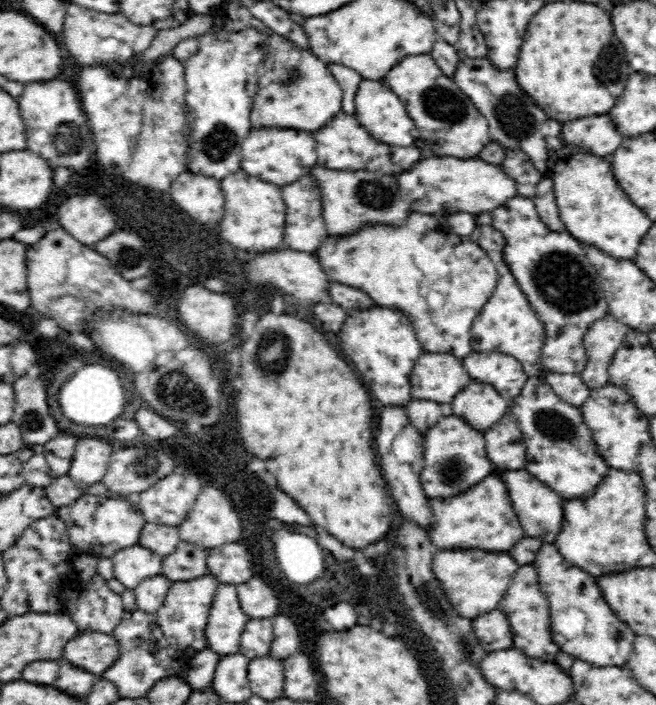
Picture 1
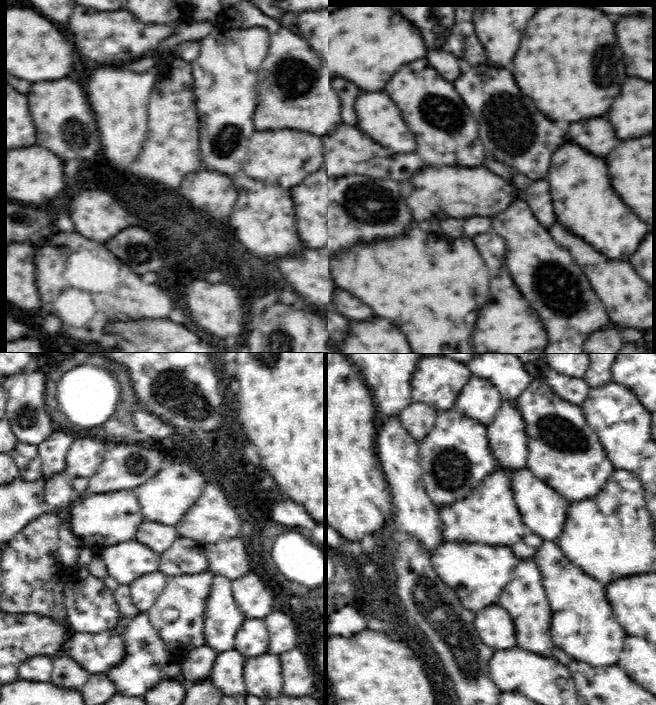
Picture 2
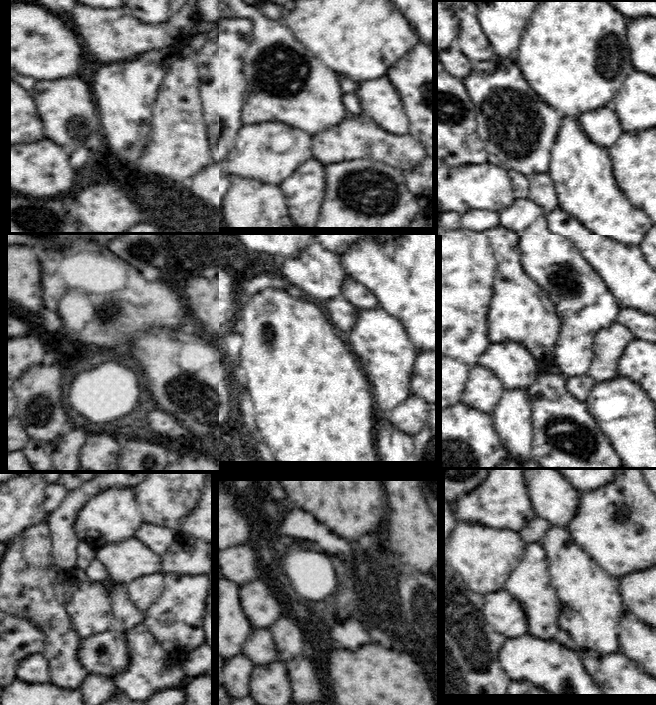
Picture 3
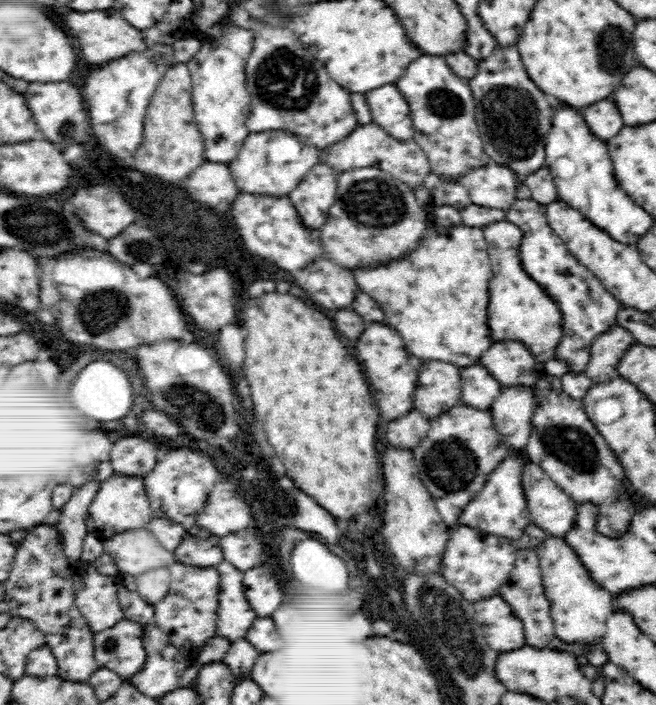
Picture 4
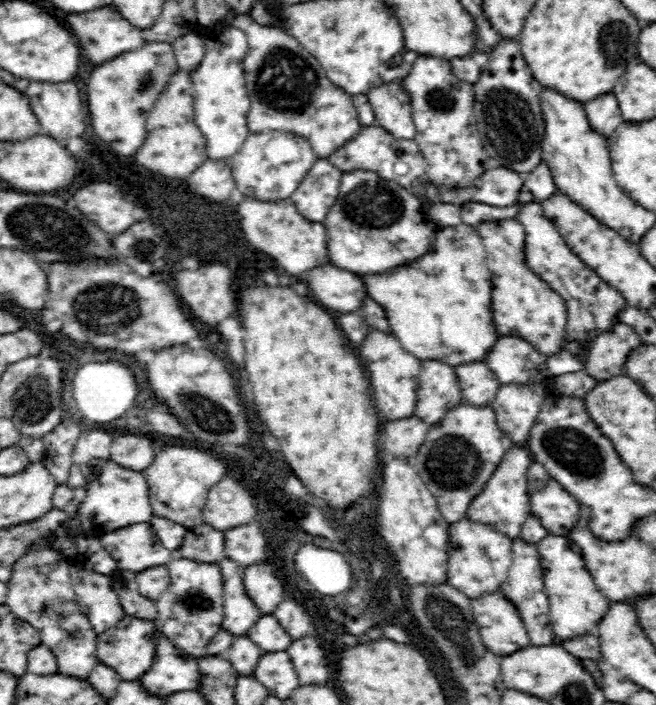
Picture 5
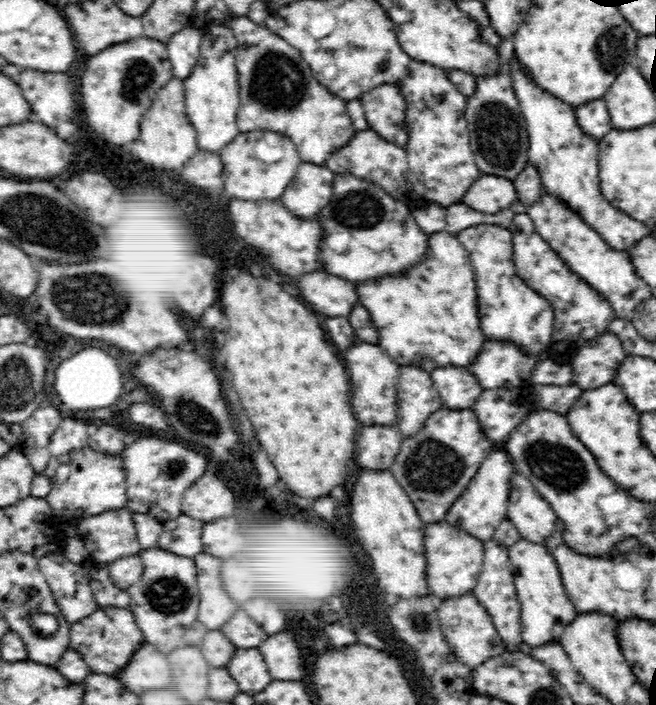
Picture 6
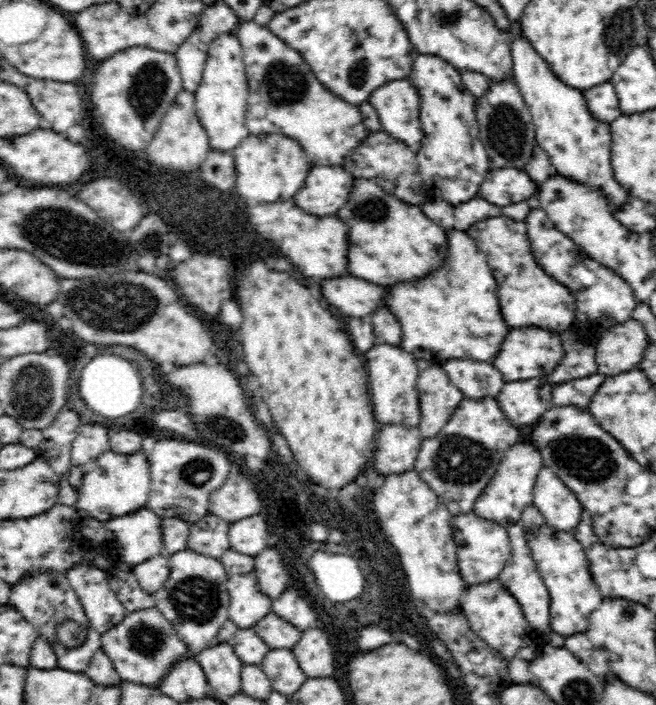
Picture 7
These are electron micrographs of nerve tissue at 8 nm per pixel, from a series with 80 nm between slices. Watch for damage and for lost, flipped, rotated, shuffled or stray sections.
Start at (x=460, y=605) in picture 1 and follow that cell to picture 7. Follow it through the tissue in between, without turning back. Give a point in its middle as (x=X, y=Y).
(x=483, y=548)

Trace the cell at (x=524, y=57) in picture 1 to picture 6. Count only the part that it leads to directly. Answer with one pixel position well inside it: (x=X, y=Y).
(x=574, y=41)

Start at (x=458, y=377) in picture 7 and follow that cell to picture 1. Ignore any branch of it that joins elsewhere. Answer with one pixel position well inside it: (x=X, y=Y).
(x=479, y=405)

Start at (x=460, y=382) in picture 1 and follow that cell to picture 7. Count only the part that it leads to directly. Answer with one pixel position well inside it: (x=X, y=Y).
(x=438, y=398)

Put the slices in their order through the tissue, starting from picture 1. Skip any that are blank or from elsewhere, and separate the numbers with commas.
1, 2, 3, 4, 5, 6, 7

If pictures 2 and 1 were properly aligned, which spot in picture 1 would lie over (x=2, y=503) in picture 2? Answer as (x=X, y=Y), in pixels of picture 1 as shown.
(x=8, y=503)

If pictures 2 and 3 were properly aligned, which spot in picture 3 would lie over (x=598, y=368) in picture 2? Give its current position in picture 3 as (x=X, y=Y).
(x=602, y=364)

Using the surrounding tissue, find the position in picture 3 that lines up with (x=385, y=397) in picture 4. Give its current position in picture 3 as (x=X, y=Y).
(x=382, y=388)

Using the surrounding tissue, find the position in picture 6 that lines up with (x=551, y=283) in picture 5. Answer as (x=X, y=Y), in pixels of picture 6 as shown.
(x=535, y=292)

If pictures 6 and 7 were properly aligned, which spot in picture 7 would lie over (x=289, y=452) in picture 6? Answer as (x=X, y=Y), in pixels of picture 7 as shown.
(x=311, y=452)

